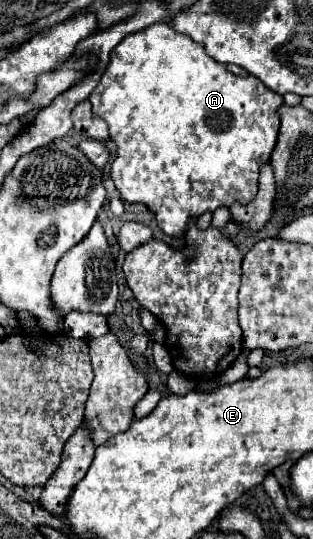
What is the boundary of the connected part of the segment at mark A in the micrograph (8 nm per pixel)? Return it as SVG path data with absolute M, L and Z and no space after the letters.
M154 23L138 33L132 33L128 37L124 37L120 41L120 45L110 53L110 63L100 79L98 89L92 91L90 95L90 103L92 103L92 111L96 117L104 119L110 127L110 139L116 143L118 147L118 157L112 163L112 181L116 185L116 189L120 191L120 197L126 203L142 203L146 205L158 221L158 227L170 235L170 237L184 237L188 231L188 221L192 217L200 217L202 213L212 213L218 207L230 207L232 203L240 203L246 205L254 199L256 191L258 191L258 173L260 167L264 163L270 161L270 155L274 151L276 139L278 139L278 129L280 129L280 117L278 117L278 107L284 103L282 95L272 93L270 89L266 89L266 85L260 85L260 81L256 81L256 77L252 75L244 75L242 71L232 69L232 73L228 71L228 65L220 65L218 61L212 61L212 57L208 57L204 53L204 47L196 41L192 41L192 37L186 37L184 33L178 33L172 29L172 25L168 23Z

